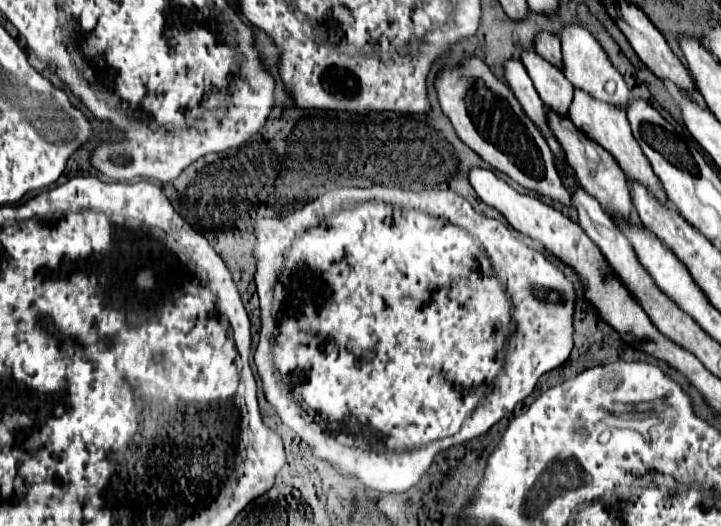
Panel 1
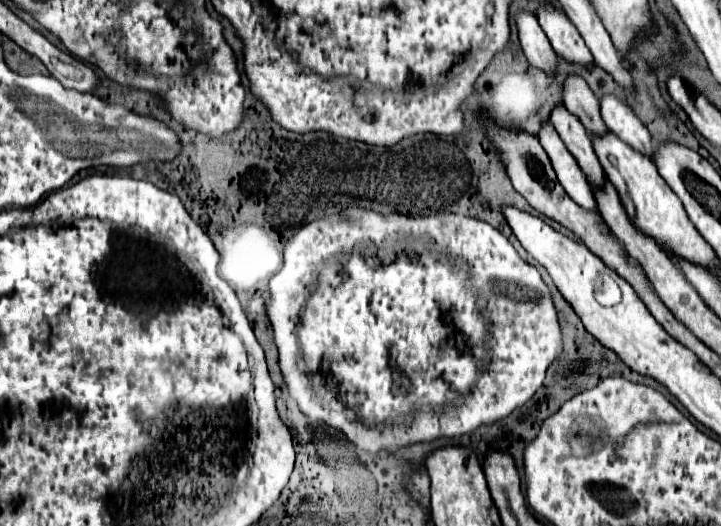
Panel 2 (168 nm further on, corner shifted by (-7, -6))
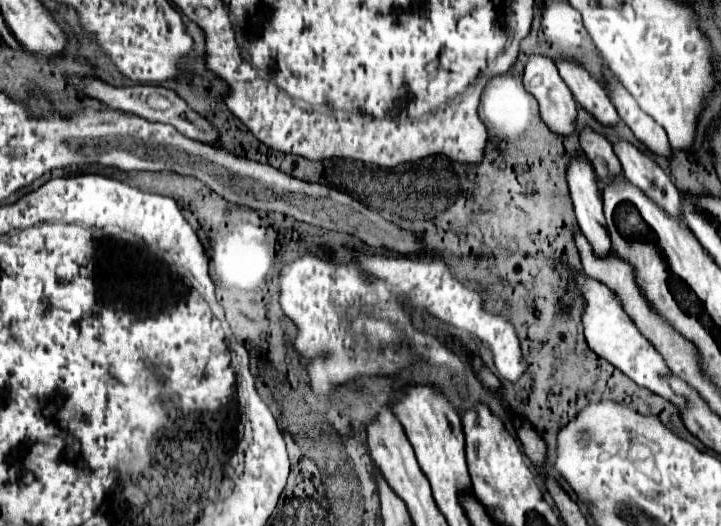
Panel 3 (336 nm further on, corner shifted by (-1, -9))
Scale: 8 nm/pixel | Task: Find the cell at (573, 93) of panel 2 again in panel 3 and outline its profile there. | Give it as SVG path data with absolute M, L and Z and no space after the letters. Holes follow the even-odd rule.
M584 130L580 134L580 144L586 152L586 156L590 158L596 176L600 180L610 180L616 176L622 176L622 168L620 168L620 160L618 156L614 156L612 146L608 144L608 140L592 130Z

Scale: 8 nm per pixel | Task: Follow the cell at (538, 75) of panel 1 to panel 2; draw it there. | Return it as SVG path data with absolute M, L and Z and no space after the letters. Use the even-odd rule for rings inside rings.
M558 103L552 107L550 123L556 127L566 149L576 157L578 165L582 167L582 171L588 177L588 183L592 187L602 187L604 171L602 171L602 165L598 163L598 157L592 149L588 131L584 131L584 125L580 125L580 119L574 113L568 113L564 103Z

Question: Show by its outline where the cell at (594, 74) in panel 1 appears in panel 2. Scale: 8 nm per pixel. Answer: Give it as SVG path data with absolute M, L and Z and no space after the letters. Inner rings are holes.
M602 95L600 99L600 115L612 133L616 133L622 141L632 145L644 155L654 153L654 143L650 137L650 131L646 125L638 119L638 115L632 111L632 107L614 97L614 95Z

